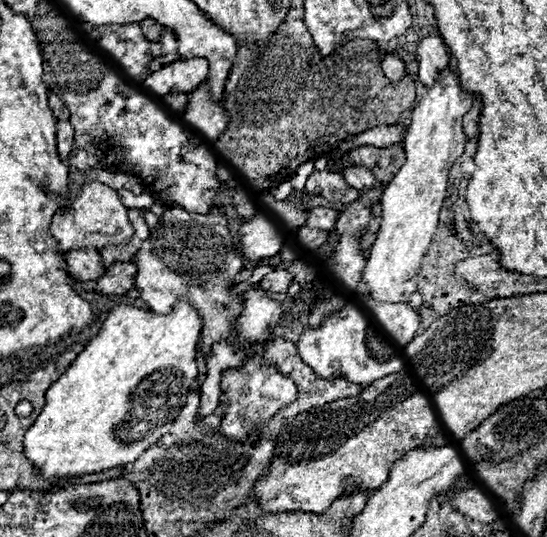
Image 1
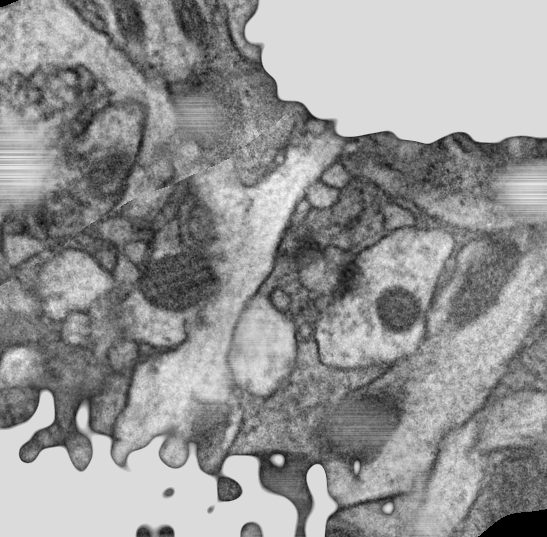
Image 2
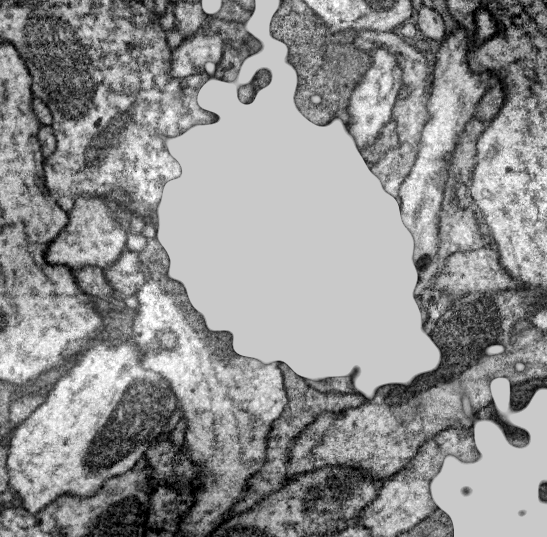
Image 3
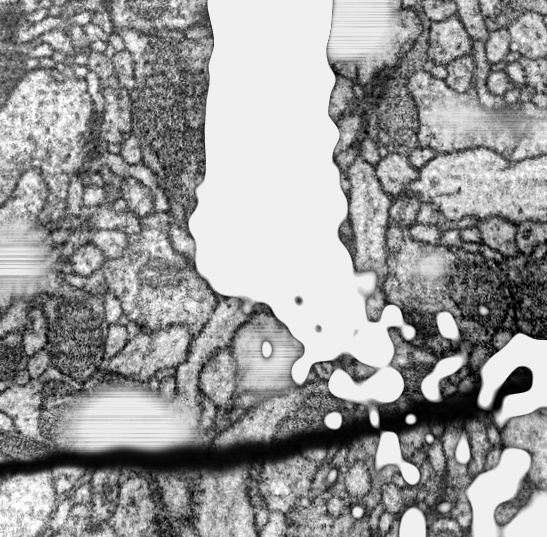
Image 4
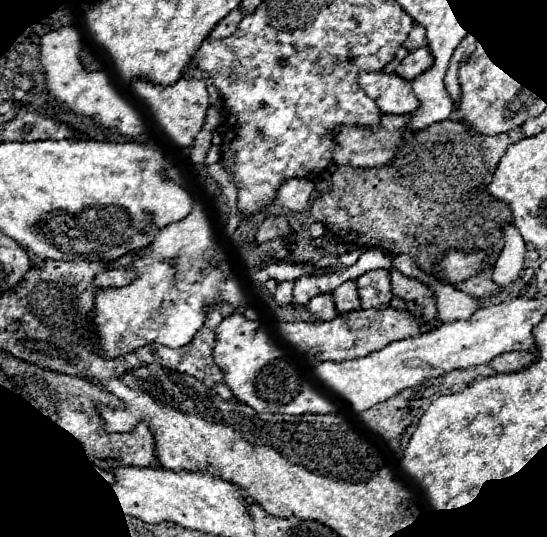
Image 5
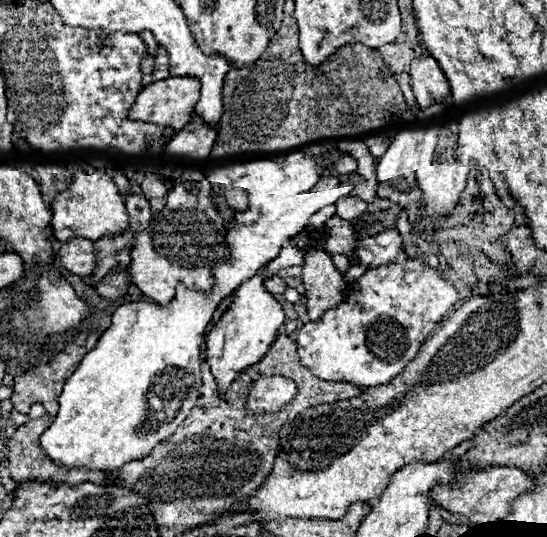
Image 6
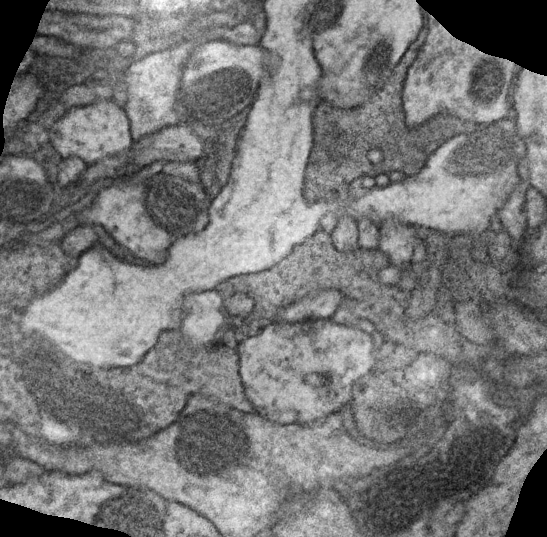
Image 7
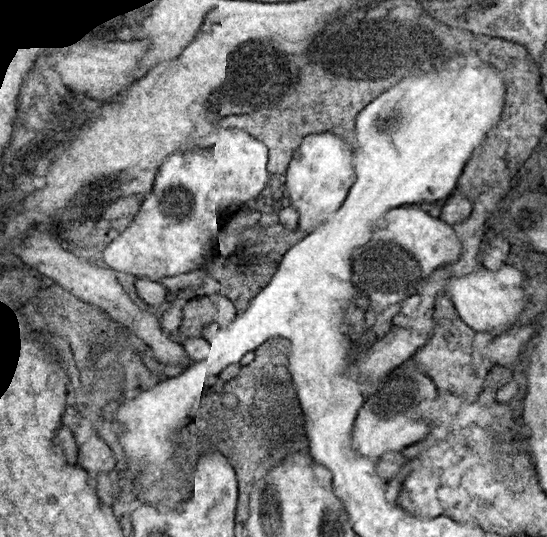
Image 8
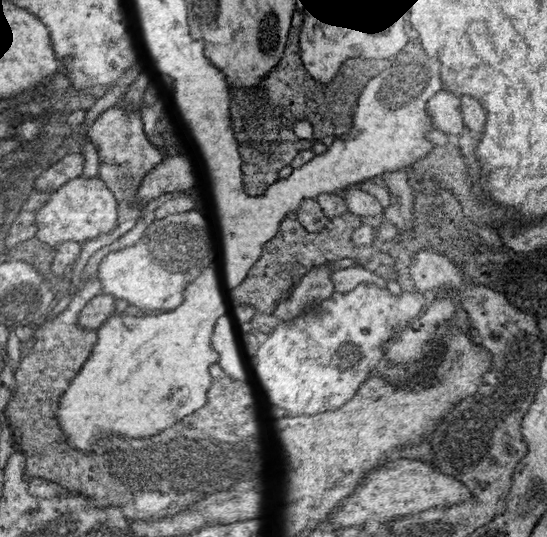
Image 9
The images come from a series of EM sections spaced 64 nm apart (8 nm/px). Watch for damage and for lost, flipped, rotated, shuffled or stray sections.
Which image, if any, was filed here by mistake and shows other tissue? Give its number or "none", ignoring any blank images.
4

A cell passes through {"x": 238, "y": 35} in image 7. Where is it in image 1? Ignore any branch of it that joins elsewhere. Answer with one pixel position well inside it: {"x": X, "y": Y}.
{"x": 168, "y": 40}

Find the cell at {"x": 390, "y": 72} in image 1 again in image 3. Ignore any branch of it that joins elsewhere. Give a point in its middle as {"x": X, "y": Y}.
{"x": 224, "y": 371}

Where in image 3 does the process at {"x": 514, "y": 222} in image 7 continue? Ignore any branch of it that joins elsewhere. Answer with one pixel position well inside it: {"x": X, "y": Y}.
{"x": 431, "y": 25}

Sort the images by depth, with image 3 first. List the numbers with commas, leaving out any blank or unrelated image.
3, 5, 1, 6, 2, 8, 9, 7

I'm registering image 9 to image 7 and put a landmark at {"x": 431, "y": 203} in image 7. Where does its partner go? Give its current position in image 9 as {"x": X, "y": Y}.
{"x": 375, "y": 150}

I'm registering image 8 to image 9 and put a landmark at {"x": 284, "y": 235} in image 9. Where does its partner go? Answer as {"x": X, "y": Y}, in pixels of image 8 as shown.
{"x": 248, "y": 294}

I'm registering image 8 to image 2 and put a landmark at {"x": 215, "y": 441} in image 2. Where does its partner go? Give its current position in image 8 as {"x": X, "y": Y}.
{"x": 392, "y": 103}

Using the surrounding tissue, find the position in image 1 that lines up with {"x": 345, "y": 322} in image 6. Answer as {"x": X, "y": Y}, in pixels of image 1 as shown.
{"x": 345, "y": 320}

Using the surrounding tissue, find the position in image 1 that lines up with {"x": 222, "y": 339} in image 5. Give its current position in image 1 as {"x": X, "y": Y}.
{"x": 317, "y": 360}

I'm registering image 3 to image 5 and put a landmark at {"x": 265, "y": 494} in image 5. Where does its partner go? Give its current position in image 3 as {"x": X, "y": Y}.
{"x": 455, "y": 421}

